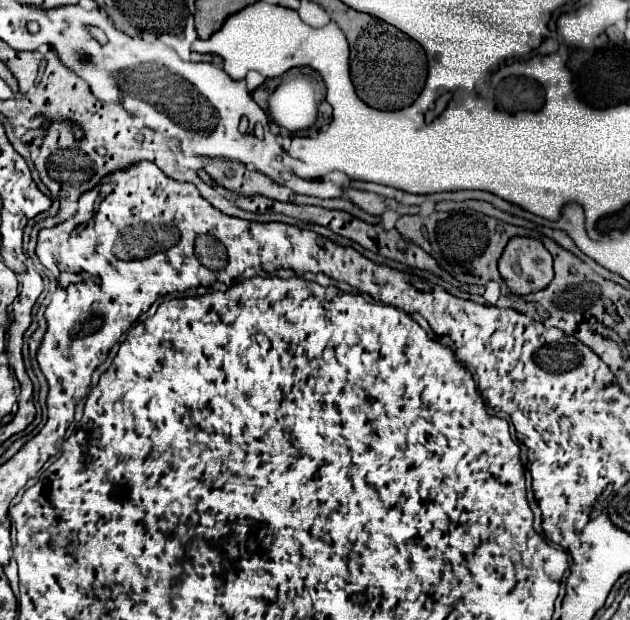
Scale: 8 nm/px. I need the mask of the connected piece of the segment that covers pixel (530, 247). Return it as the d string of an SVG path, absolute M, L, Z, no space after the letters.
M515 236L499 258L499 272L513 294L533 294L553 280L553 258L549 250L535 240Z

